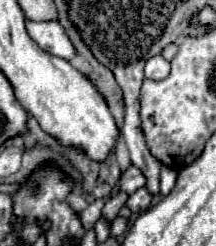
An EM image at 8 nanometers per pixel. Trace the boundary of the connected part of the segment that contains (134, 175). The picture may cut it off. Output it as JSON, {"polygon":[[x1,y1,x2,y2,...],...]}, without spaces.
{"polygon":[[129,166,125,172,121,172,121,176,119,176,119,190,127,192,127,194,133,194,141,186,145,186,145,176,141,174,141,170,137,170,135,166]]}

